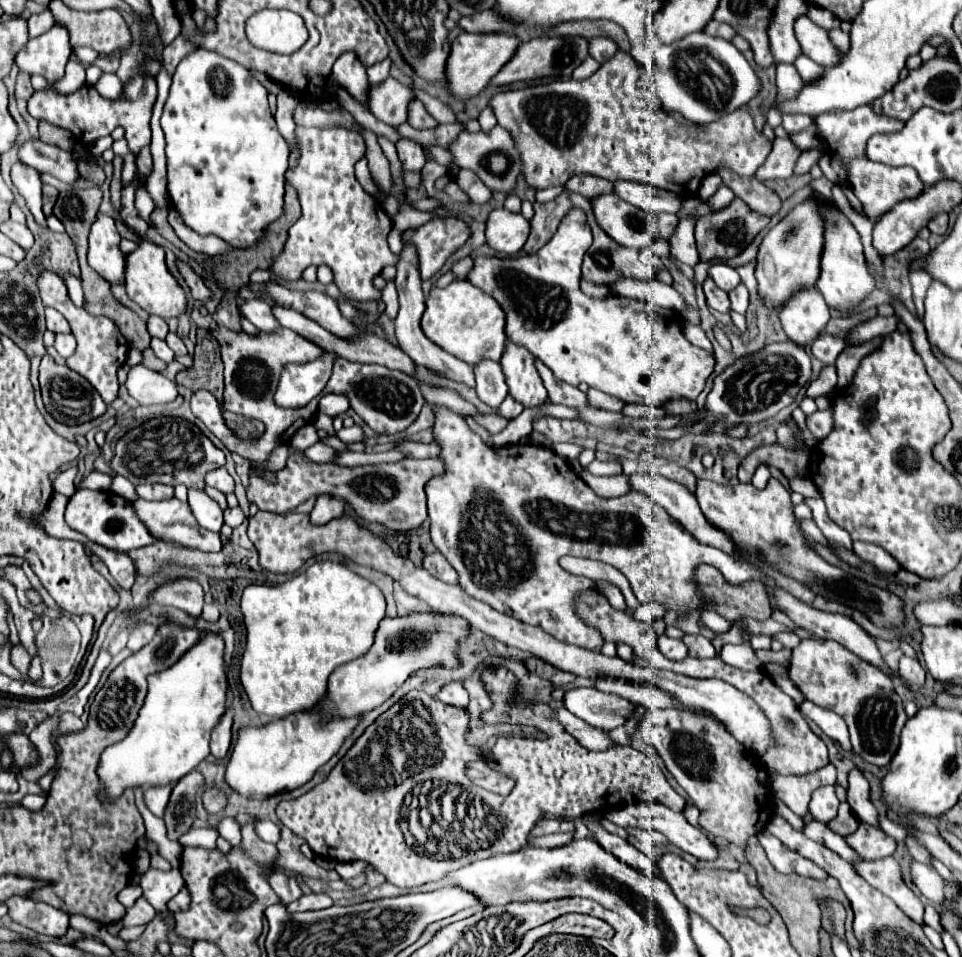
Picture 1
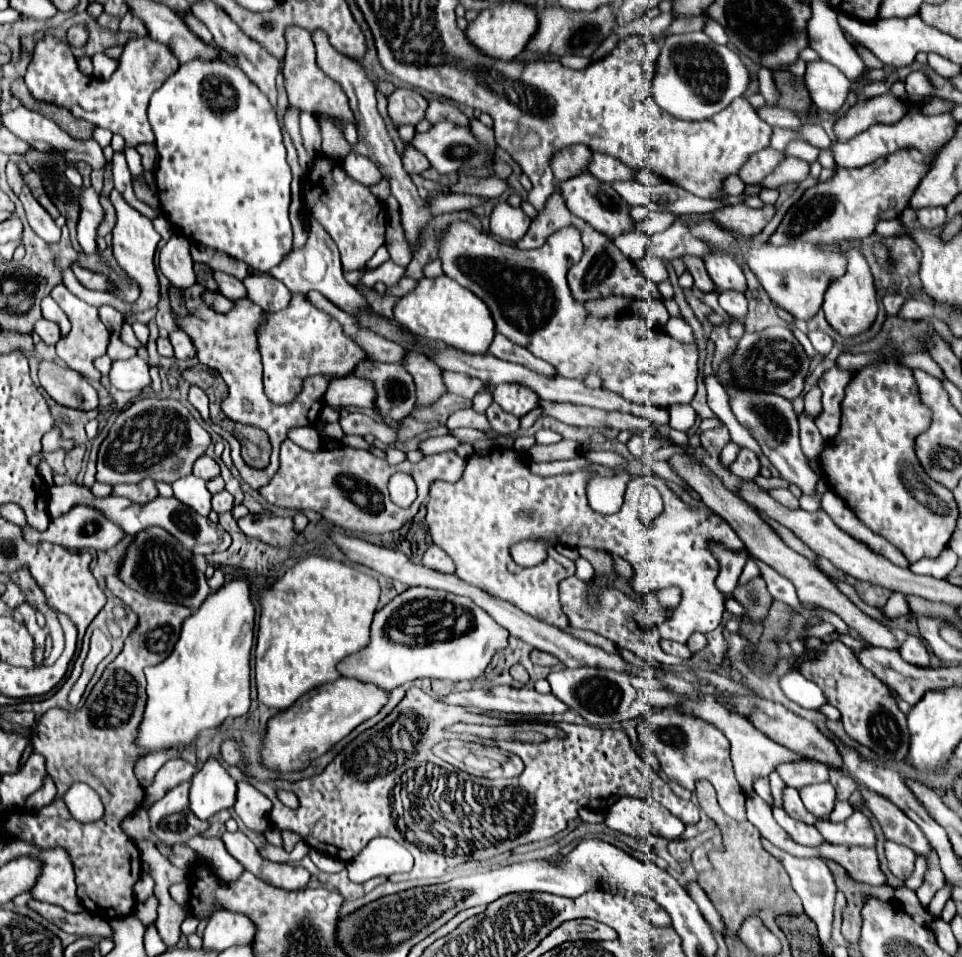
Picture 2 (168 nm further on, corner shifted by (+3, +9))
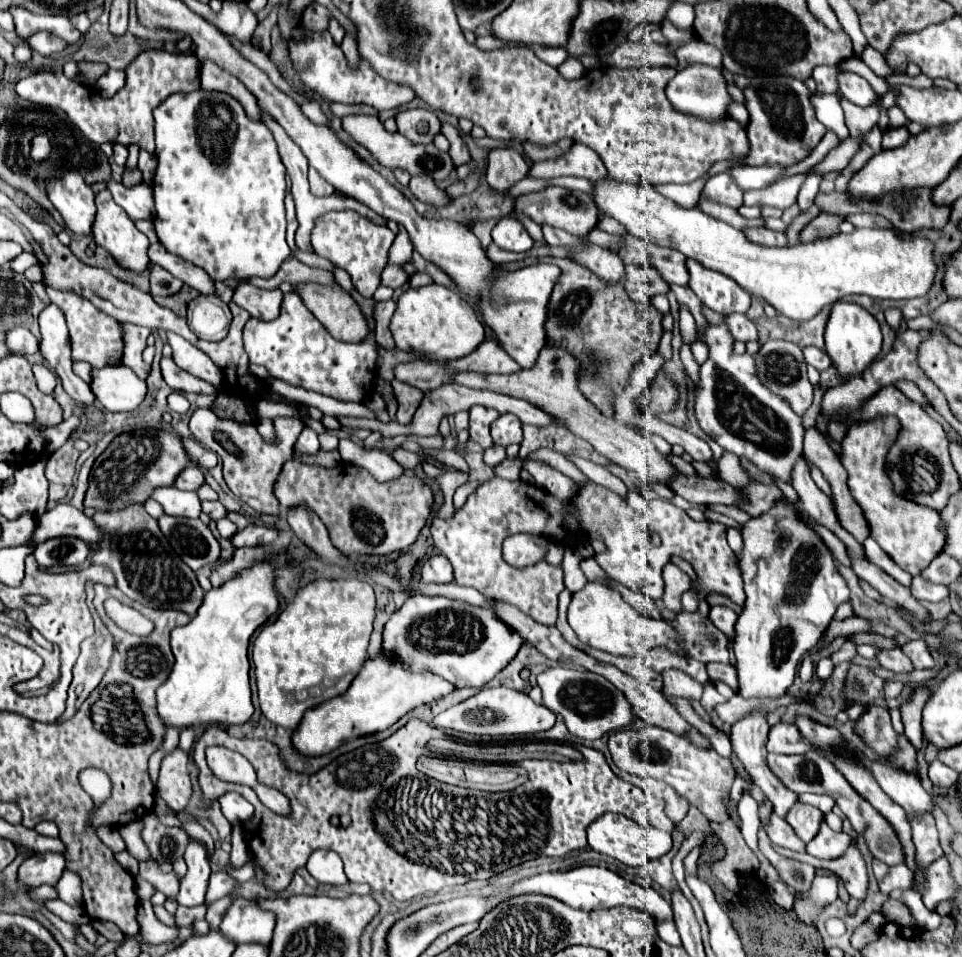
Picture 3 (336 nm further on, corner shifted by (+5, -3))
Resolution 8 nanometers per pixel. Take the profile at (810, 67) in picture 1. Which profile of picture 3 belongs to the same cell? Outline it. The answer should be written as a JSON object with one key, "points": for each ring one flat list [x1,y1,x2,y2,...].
{"points":[[815,91,811,95,811,103,813,103,817,119,827,129,837,133,839,139,849,137,849,131,847,131,847,125,845,125,845,119,843,119,841,97,837,93,819,93,819,91]]}

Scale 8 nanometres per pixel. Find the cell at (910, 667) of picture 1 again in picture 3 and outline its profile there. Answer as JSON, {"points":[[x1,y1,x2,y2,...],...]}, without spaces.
{"points":[[909,641,903,647,903,653,911,659,915,669,933,669,933,657,925,645,925,641]]}

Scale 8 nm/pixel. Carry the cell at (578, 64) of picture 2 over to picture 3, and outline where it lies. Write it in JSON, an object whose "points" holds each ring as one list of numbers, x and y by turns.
{"points":[[567,59,565,63,561,63,559,67,557,67,557,71,559,71,559,75,563,77,563,79,579,79,579,77,583,77,583,73,585,73,585,67,581,65,581,61,577,61,577,59]]}

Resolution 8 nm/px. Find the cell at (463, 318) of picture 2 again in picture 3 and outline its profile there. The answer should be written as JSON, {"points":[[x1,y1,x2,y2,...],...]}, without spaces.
{"points":[[437,283,421,289,409,289,399,297,397,311,391,317,391,333,399,349,451,361,473,353,477,345,485,341,485,329,479,323,473,307,457,291]]}

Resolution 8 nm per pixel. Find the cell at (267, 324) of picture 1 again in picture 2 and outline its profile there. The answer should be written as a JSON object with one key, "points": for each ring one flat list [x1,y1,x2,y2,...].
{"points":[[211,269,211,275,213,275,215,283,217,283,219,293,223,293,227,299,237,301,237,299,247,295,247,291,245,291,245,287,243,287,243,283,239,279,235,279,235,277,231,277,231,275,223,273,223,271,217,271,217,269]]}

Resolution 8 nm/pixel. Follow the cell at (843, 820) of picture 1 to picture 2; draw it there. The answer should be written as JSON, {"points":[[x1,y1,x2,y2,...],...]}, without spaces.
{"points":[[837,801,837,803,835,803,835,809,833,809,833,813,831,813,831,821,835,821,835,823,845,821,851,813,853,813,853,807,851,807,847,801]]}

